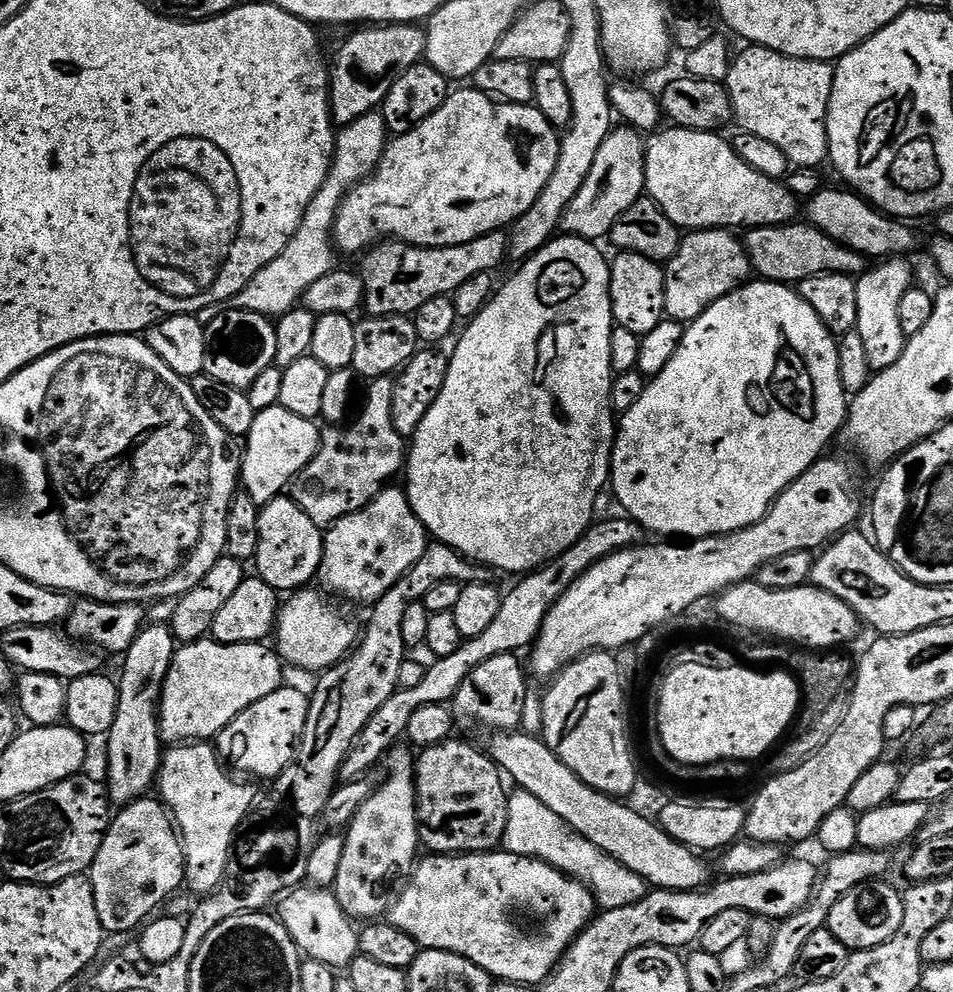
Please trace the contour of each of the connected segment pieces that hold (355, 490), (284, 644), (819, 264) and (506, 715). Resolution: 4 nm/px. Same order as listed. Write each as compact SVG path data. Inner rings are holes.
M383 376L377 380L371 381L368 385L368 399L364 402L364 408L360 411L360 415L355 420L343 426L328 426L321 431L320 434L320 449L318 454L307 466L302 469L299 476L296 477L290 488L290 495L295 500L298 506L302 506L302 510L306 510L306 514L310 514L310 522L314 522L314 526L318 526L322 530L327 530L336 524L342 518L346 518L350 514L354 514L358 510L362 510L371 500L376 497L382 489L389 487L393 483L392 480L396 475L401 475L402 469L406 464L406 440L398 434L398 430L394 430L394 380L392 376Z
M305 586L283 601L276 618L274 647L285 665L301 668L304 672L319 674L343 660L358 643L358 628L348 621L348 616L328 602L323 591ZM316 591L316 592L315 592ZM276 640L276 641L275 641Z
M807 222L754 228L743 237L742 243L755 275L761 280L772 280L776 284L796 286L806 278L826 274L842 274L856 278L866 268L866 257L834 242L834 238L830 238L822 230L813 228Z
M498 654L498 658L482 662L482 666L478 666L478 670L474 670L474 674L470 674L466 682L462 682L454 701L455 711L461 721L477 720L488 728L494 728L497 733L520 728L522 708L530 687L525 665L524 668L520 665L520 659L516 654Z

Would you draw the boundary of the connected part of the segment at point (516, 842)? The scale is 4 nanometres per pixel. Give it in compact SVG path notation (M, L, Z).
M516 790L508 797L503 847L519 856L546 862L573 880L581 880L596 897L597 905L604 910L622 910L622 906L634 906L650 891L648 881L634 874L634 870L626 870L626 866L610 858L610 854L598 850L594 842L579 836L569 824L558 818L558 814L554 814L554 810L550 810L550 806L538 802L538 798L529 792Z

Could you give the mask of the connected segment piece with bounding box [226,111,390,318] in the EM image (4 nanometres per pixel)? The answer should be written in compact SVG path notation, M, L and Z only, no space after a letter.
M379 111L366 114L353 124L339 129L332 169L328 171L322 190L316 195L314 202L310 202L302 218L302 226L298 226L298 234L290 238L282 255L274 258L270 266L262 266L262 270L258 270L258 274L250 278L243 290L228 299L228 308L250 310L269 318L279 318L282 313L289 312L303 301L306 290L310 290L310 286L314 286L318 278L326 278L326 274L334 270L335 264L332 263L335 262L337 253L334 251L332 227L336 224L340 203L350 189L367 180L376 171L389 143L390 133Z

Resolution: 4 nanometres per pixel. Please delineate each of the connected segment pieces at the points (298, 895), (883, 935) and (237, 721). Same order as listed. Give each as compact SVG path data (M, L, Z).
M301 886L289 891L279 904L280 923L286 926L293 942L307 959L326 962L337 970L347 969L359 953L360 937L357 925L342 910L335 891L315 886Z
M884 878L867 880L834 902L834 910L830 910L826 927L852 952L882 946L882 942L890 942L890 938L898 934L898 926L902 926L904 917L904 897L899 887L896 889L888 882Z
M281 686L274 690L274 694L266 694L262 702L254 702L254 706L242 710L242 714L238 714L238 718L234 718L230 726L220 731L219 755L233 769L236 767L238 771L249 772L252 776L275 778L284 773L295 760L300 739L306 730L310 696L307 691L299 692L296 688L288 687Z

